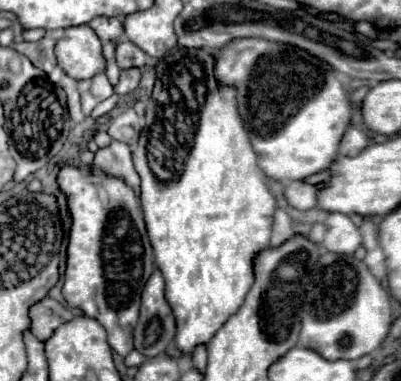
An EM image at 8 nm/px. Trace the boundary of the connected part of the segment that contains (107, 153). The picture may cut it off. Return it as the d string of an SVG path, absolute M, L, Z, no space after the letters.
M111 141L107 147L99 149L95 153L95 163L99 169L103 169L109 175L117 175L121 177L127 185L131 185L135 189L135 193L139 195L139 175L133 167L133 159L131 159L131 149L127 143L121 141Z

